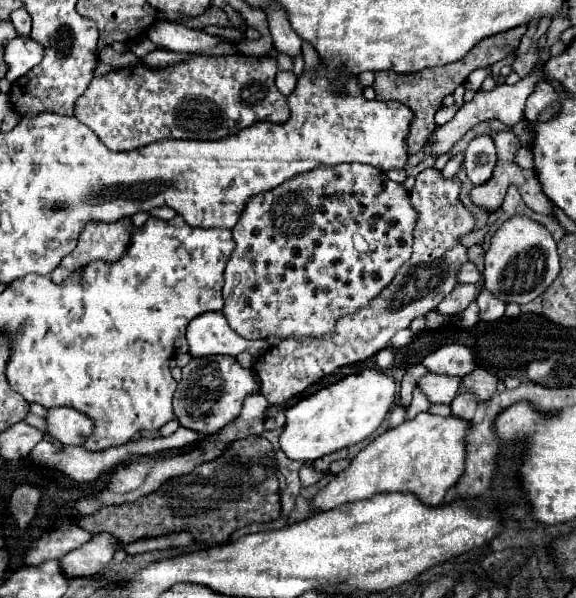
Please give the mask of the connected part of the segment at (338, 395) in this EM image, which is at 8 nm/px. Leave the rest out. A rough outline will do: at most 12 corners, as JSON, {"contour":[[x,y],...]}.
{"contour":[[364,370],[296,402],[280,450],[316,462],[362,442],[396,402]]}

